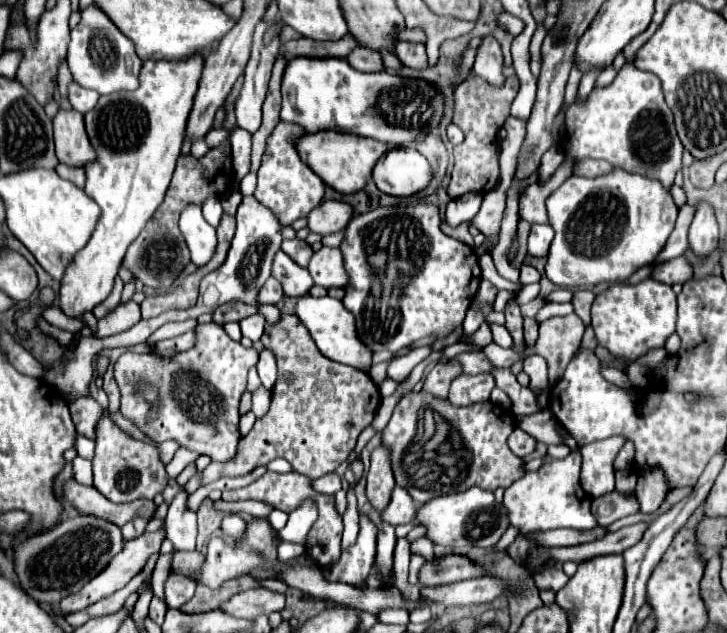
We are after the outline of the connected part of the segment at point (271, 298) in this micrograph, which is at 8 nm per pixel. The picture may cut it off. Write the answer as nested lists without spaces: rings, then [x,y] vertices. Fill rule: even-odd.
[[[268,278],[266,284],[260,288],[260,294],[258,294],[258,302],[266,302],[266,304],[276,304],[280,298],[284,296],[282,292],[282,286],[280,282],[276,282],[276,278]]]

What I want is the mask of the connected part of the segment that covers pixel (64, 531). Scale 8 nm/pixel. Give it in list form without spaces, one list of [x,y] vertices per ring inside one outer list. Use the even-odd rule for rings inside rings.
[[[76,516],[72,520],[64,520],[56,524],[52,530],[26,538],[16,544],[14,550],[14,566],[22,588],[40,602],[48,602],[56,606],[68,594],[74,594],[84,584],[88,584],[108,562],[124,548],[124,536],[120,528],[112,522],[104,522],[102,518],[92,516]]]

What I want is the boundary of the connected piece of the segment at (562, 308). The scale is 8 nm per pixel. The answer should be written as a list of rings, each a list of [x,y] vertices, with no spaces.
[[[546,304],[538,314],[536,314],[536,322],[546,322],[552,316],[564,316],[564,314],[572,314],[574,308],[572,304]]]

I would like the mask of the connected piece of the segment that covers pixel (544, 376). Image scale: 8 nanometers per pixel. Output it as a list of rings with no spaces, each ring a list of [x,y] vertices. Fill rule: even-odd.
[[[528,356],[522,364],[522,370],[530,376],[530,388],[532,392],[536,390],[546,390],[550,386],[548,381],[548,367],[546,360],[541,356]]]

